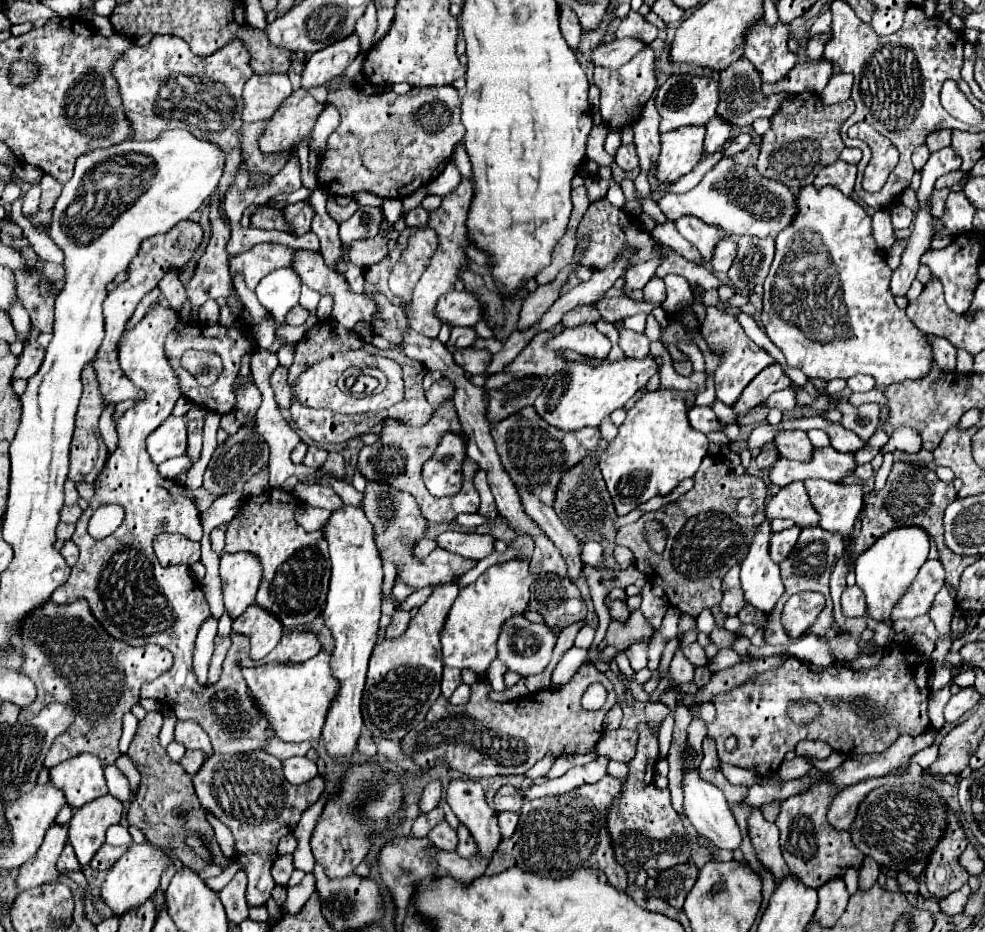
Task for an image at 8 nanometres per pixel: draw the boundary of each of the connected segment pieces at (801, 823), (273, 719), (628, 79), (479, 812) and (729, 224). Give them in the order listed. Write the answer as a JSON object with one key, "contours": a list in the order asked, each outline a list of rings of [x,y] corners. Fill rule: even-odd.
{"contours":[[[[816,767],[810,769],[808,777],[820,777],[820,781],[810,785],[806,791],[782,801],[776,827],[780,829],[780,849],[788,869],[794,875],[798,875],[808,887],[818,889],[828,879],[844,875],[844,869],[850,865],[860,869],[864,857],[860,849],[854,845],[850,831],[830,829],[826,821],[826,809],[830,807],[830,801],[838,795],[840,789],[828,779],[828,773],[822,773]]],[[[320,651],[316,657],[304,663],[266,663],[260,667],[242,667],[242,675],[252,691],[252,697],[260,705],[260,711],[272,723],[272,729],[282,741],[314,741],[322,735],[326,713],[338,695],[340,681],[332,677],[330,653]]],[[[644,49],[630,63],[620,69],[602,69],[594,67],[594,85],[600,89],[600,115],[608,127],[630,127],[638,121],[644,103],[652,97],[656,89],[654,73],[654,51]]],[[[452,781],[446,789],[446,801],[454,809],[460,823],[464,823],[478,845],[480,859],[492,861],[494,851],[502,843],[496,823],[496,811],[486,803],[486,795],[476,781]]],[[[730,157],[722,161],[704,175],[704,179],[688,193],[674,195],[666,193],[658,199],[658,207],[664,215],[674,221],[682,215],[694,215],[708,225],[724,229],[728,235],[756,235],[756,237],[776,237],[794,217],[794,193],[776,181],[762,177],[756,167],[740,167]]]]}

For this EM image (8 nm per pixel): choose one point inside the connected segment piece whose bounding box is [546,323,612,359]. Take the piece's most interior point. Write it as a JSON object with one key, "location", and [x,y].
{"location":[586,339]}

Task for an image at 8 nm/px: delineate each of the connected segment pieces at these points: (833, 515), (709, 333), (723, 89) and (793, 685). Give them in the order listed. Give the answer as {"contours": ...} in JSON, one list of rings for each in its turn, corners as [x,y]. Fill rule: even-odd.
{"contours":[[[[806,479],[804,485],[810,503],[820,515],[820,527],[826,531],[838,531],[844,539],[850,539],[864,499],[862,485],[830,483],[822,479]]],[[[706,307],[706,319],[702,321],[702,337],[706,339],[706,343],[710,345],[710,349],[714,353],[726,353],[726,357],[722,359],[722,363],[718,365],[716,369],[716,397],[726,403],[728,407],[734,405],[734,401],[738,401],[740,393],[744,391],[744,387],[764,369],[768,367],[770,363],[774,363],[774,359],[764,351],[760,349],[742,329],[742,325],[738,323],[736,317],[720,311],[718,307]]],[[[742,57],[740,61],[736,61],[734,65],[730,65],[728,69],[722,71],[720,75],[720,105],[718,105],[718,115],[726,121],[730,121],[732,125],[750,125],[754,119],[758,117],[772,117],[784,101],[788,101],[794,93],[780,93],[780,95],[770,95],[770,97],[762,97],[760,91],[760,75],[754,69],[754,65]]],[[[890,643],[886,647],[876,647],[874,655],[862,655],[858,661],[844,663],[836,661],[830,667],[818,667],[812,663],[802,663],[798,659],[788,659],[784,667],[766,671],[754,679],[750,679],[744,687],[738,687],[730,693],[722,693],[712,699],[716,705],[716,721],[708,725],[708,735],[716,739],[720,761],[750,769],[762,777],[778,773],[784,755],[794,751],[798,741],[802,739],[820,739],[830,743],[830,747],[838,753],[858,755],[858,753],[884,753],[900,735],[920,735],[928,729],[930,719],[926,713],[928,705],[928,675],[930,675],[930,661],[920,657],[912,645]],[[790,701],[816,701],[822,707],[822,717],[810,725],[794,725],[788,715],[786,707]],[[726,737],[738,737],[738,749],[726,751],[724,741]]]]}

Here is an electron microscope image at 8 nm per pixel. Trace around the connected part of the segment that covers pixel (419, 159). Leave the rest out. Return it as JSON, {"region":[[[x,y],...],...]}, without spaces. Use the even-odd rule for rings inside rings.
{"region":[[[342,79],[338,87],[328,89],[328,105],[334,105],[340,111],[340,125],[328,137],[328,149],[320,159],[318,171],[318,183],[330,195],[354,195],[368,191],[378,197],[408,197],[420,185],[430,183],[442,173],[452,157],[454,145],[464,137],[464,125],[460,121],[460,97],[452,85],[414,87],[406,95],[398,95],[394,91],[366,95],[354,85],[354,81]]]}

